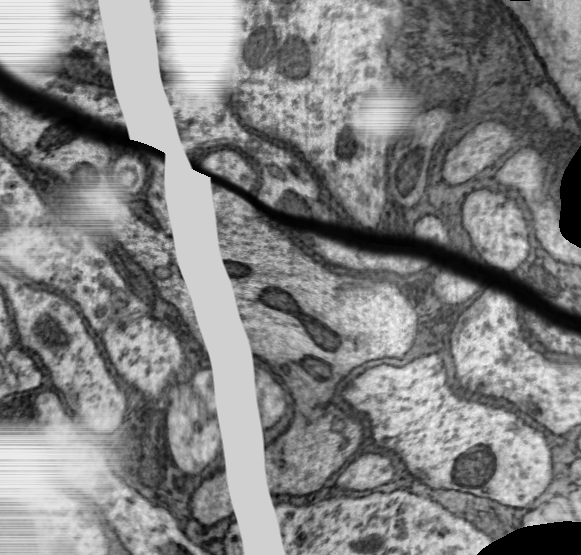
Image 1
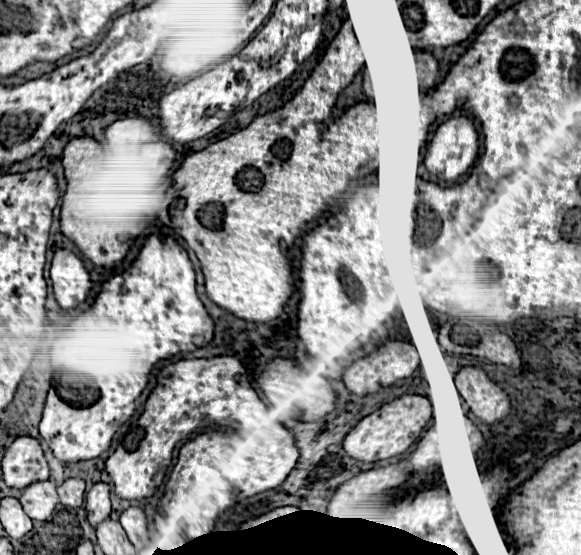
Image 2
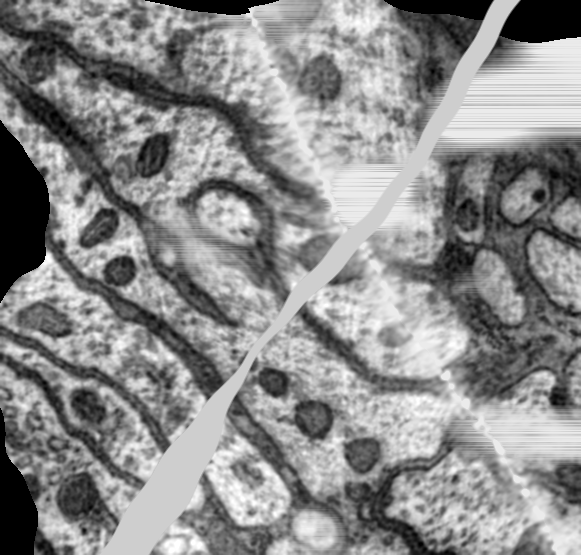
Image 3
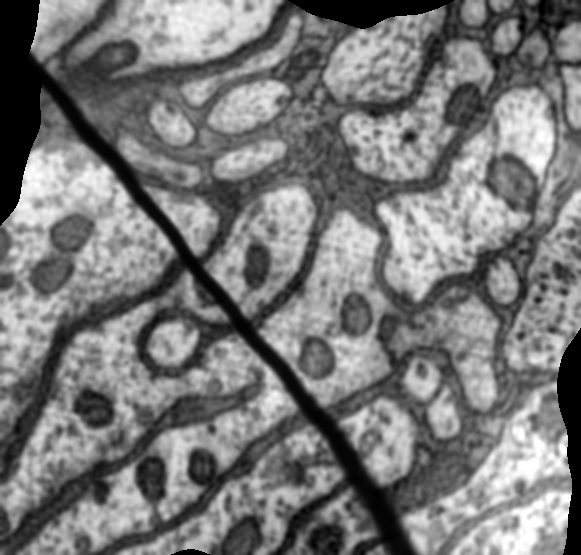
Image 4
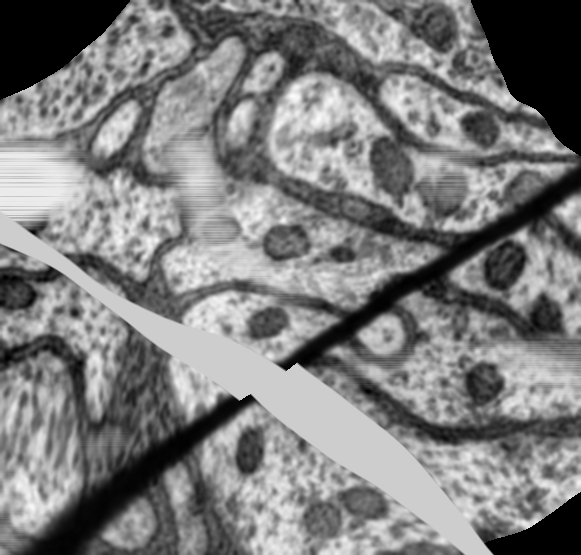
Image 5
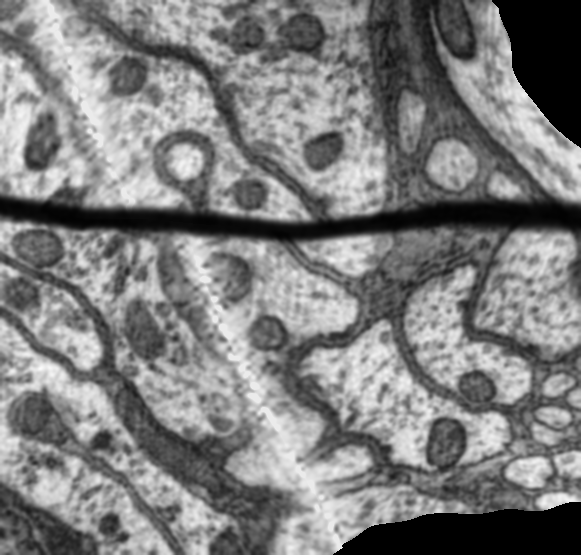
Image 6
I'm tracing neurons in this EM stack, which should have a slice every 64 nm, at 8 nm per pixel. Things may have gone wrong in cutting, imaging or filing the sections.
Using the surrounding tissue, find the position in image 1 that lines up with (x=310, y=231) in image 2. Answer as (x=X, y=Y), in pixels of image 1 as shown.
(x=321, y=261)

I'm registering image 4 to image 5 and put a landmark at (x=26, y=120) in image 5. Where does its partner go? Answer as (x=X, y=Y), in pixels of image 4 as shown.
(x=572, y=231)

